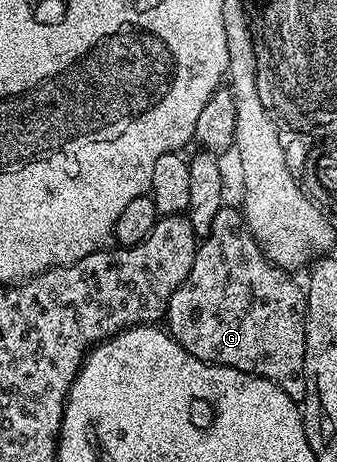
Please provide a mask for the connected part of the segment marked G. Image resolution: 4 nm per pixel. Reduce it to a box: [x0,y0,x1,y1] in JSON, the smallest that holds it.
[166,204,308,404]

